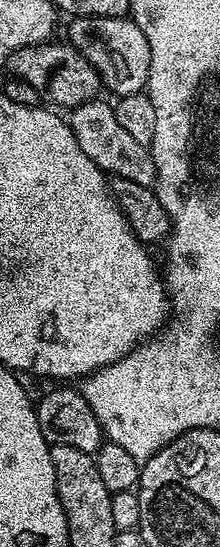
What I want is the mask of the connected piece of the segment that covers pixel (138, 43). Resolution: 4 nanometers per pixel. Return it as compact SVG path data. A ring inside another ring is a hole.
M130 17L125 18L75 18L72 21L70 45L80 50L85 55L91 51L91 26L99 29L99 38L103 41L103 51L94 55L93 65L99 73L99 81L104 87L107 86L115 93L115 96L125 94L138 94L147 85L149 76L149 40L145 40L145 32L141 32L139 25L131 21Z

